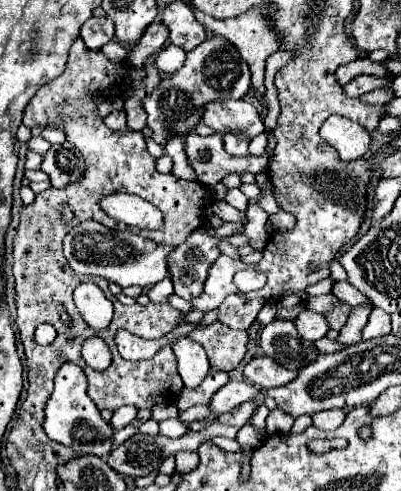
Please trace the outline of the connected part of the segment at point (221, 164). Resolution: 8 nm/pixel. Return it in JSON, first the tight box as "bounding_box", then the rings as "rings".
{"bounding_box":[184,130,275,187],"rings":[[[272,130],[265,131],[268,145],[262,157],[232,157],[224,151],[222,135],[214,133],[210,137],[198,137],[196,133],[188,135],[184,141],[184,151],[188,155],[190,167],[196,171],[200,183],[212,187],[230,173],[262,173],[268,169],[268,157],[272,156],[275,139]]]}

